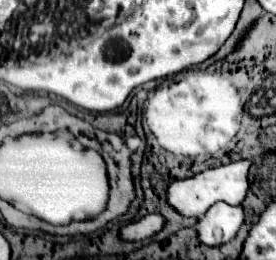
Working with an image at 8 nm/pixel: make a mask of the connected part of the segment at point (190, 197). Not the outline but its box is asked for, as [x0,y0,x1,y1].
[167,160,251,218]

